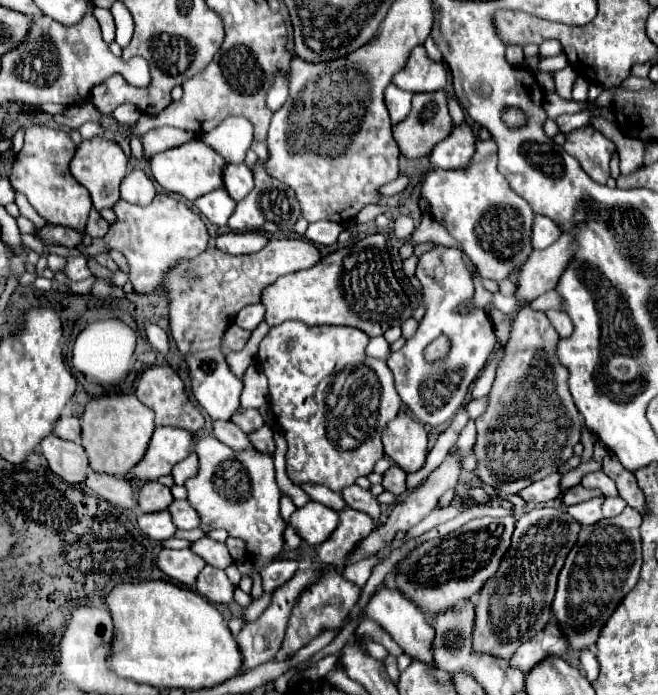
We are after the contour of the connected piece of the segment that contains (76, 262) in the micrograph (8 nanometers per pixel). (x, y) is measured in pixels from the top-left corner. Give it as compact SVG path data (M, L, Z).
M68 255L68 257L64 257L64 259L66 259L64 275L66 275L70 281L80 281L80 279L88 279L88 277L90 277L86 259L84 259L82 255L78 255L78 257Z

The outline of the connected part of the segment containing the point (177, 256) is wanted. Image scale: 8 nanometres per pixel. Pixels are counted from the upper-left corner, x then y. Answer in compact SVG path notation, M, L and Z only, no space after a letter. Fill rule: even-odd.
M158 193L146 207L118 201L114 207L118 221L110 227L106 237L92 239L90 245L76 245L84 257L96 257L110 249L124 253L130 265L130 281L136 293L156 293L162 289L164 277L184 259L198 257L208 245L208 231L198 213L194 213L184 201L178 201L166 193Z

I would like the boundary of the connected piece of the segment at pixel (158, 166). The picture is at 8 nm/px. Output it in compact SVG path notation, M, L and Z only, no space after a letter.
M194 139L188 141L180 147L156 153L150 159L150 167L152 167L152 175L154 179L172 193L180 193L182 197L186 197L188 201L196 201L198 197L224 187L224 167L228 165L228 161L224 157L220 157L220 153L216 153L212 147L208 147L206 143Z

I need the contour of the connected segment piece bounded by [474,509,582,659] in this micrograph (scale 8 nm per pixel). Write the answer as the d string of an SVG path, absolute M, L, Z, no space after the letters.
M532 509L516 521L512 543L498 571L478 593L474 625L476 651L510 659L532 633L538 633L550 621L556 579L580 529L580 523L562 509Z

